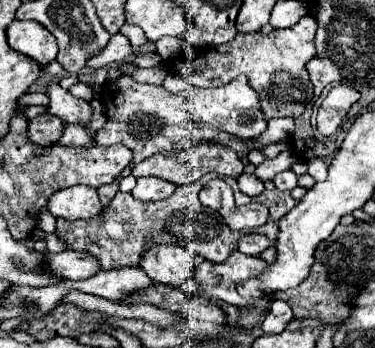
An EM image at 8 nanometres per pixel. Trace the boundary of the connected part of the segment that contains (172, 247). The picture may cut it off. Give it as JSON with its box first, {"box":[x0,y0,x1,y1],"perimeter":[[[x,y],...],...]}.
{"box":[140,244,194,286],"perimeter":[[[176,244],[152,246],[142,254],[140,268],[154,282],[180,286],[194,276],[194,254]]]}

